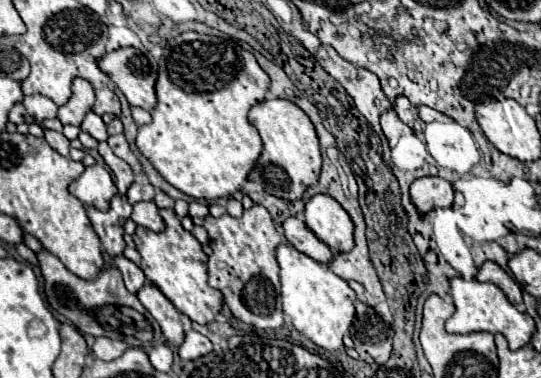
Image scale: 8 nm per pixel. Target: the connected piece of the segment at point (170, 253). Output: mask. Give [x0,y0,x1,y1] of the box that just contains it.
[134,209,224,325]

